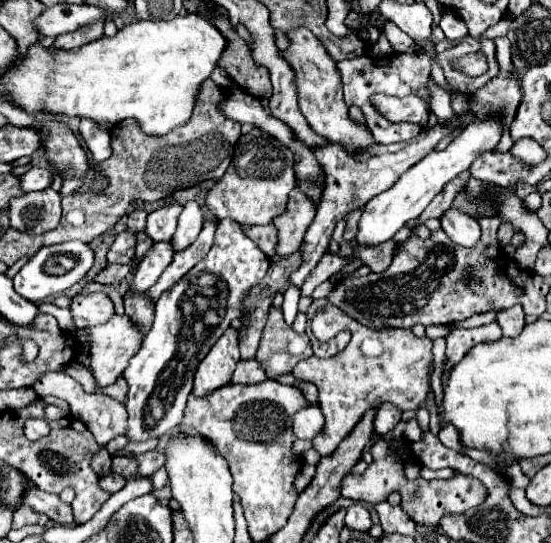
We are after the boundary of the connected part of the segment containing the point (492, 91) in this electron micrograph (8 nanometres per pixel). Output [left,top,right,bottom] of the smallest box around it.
[471,38,521,152]

